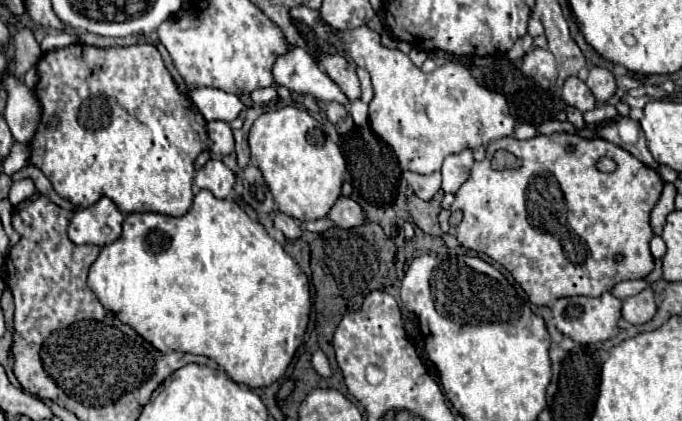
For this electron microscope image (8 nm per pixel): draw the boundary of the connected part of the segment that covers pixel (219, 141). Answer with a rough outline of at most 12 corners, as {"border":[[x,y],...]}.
{"border":[[209,122],[211,152],[233,152],[233,130],[227,122]]}

